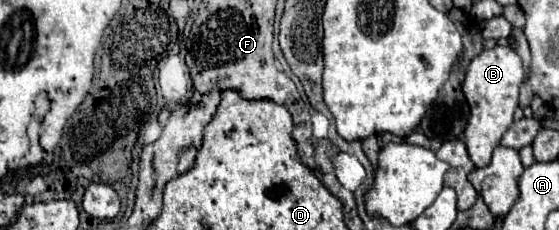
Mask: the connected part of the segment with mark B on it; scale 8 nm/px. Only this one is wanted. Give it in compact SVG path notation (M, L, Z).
M511 47L483 49L469 65L463 93L471 107L471 117L463 131L463 141L467 145L469 157L475 167L485 167L491 161L493 149L499 145L503 133L513 125L513 113L519 107L519 87L523 83L523 63L521 57Z

